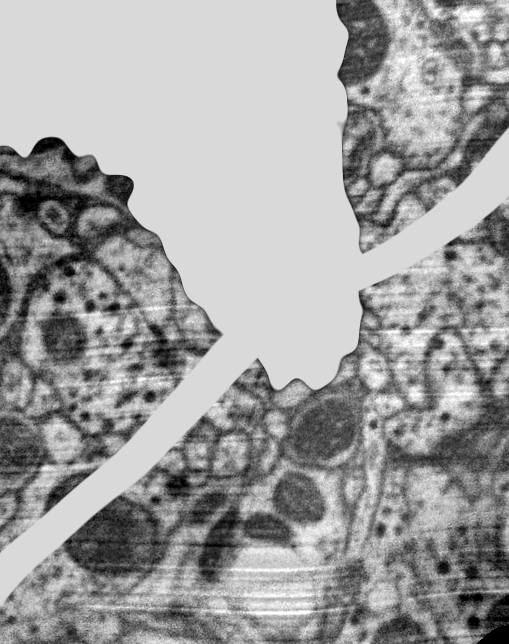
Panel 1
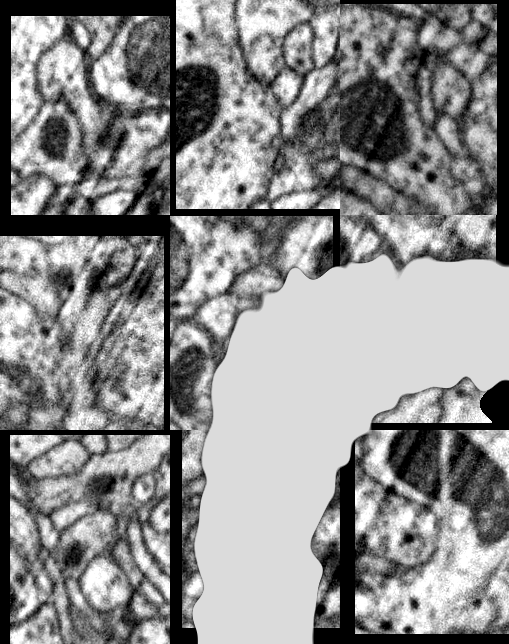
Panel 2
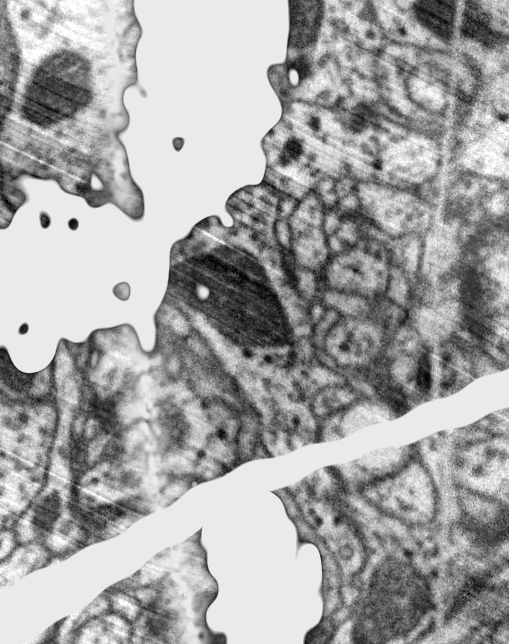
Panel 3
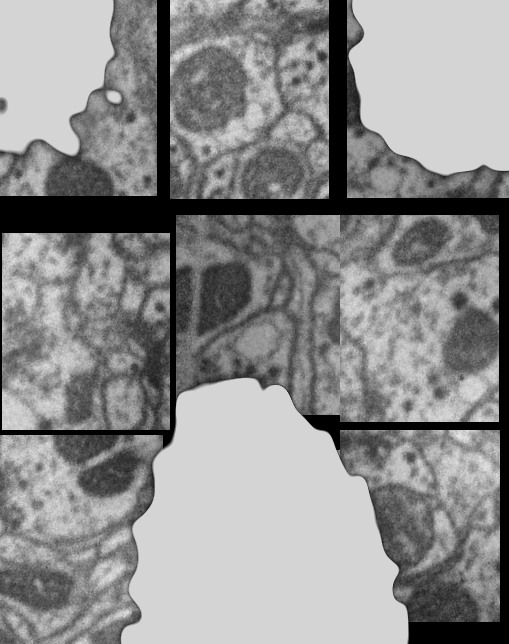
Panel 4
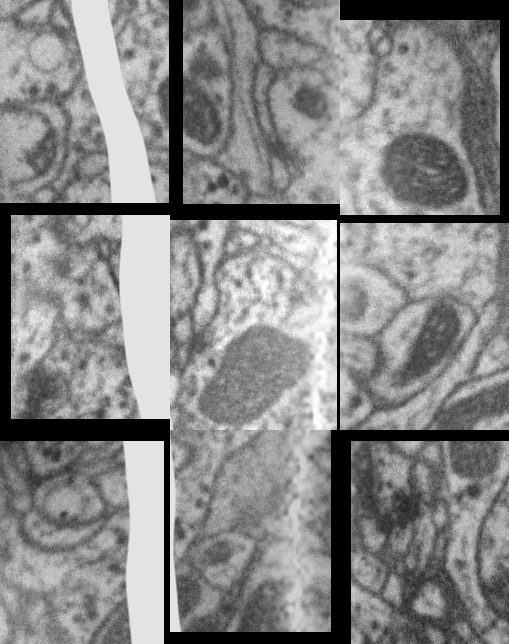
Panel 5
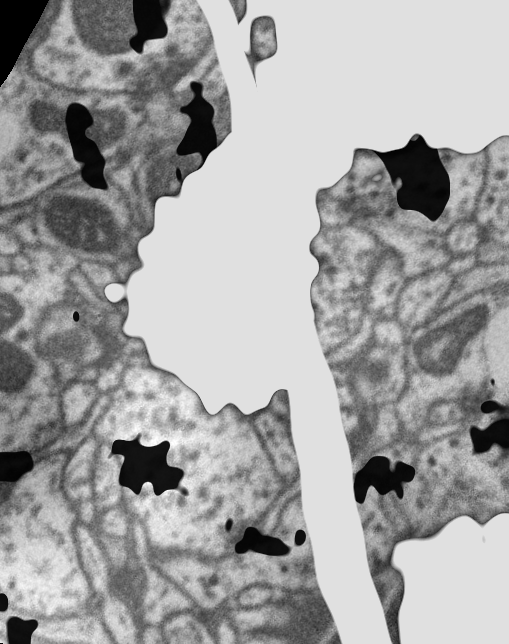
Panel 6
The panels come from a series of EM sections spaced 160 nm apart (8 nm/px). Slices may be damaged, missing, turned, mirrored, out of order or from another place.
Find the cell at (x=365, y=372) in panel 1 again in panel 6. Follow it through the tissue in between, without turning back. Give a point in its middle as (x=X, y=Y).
(x=289, y=461)

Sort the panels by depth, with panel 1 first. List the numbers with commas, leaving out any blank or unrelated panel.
1, 6, 4, 2, 3, 5

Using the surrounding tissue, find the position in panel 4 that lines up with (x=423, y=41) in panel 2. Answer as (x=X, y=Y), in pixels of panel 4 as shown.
(x=158, y=337)

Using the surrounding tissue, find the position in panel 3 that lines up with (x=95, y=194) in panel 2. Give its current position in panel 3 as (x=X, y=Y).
(x=110, y=619)

